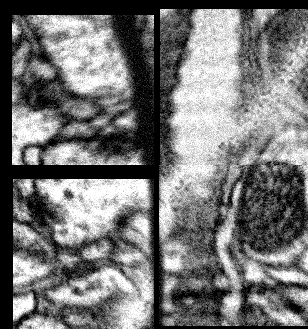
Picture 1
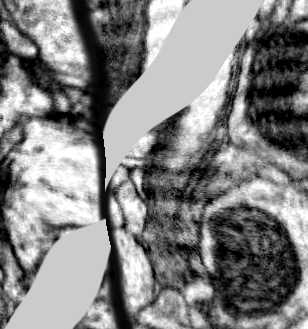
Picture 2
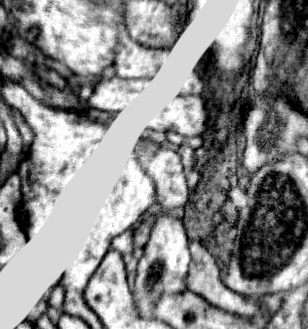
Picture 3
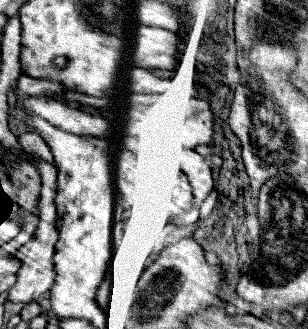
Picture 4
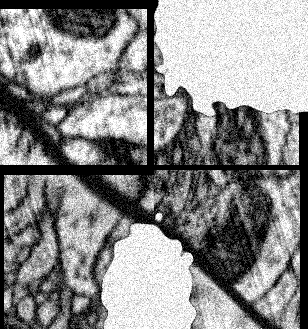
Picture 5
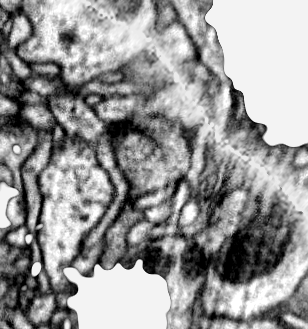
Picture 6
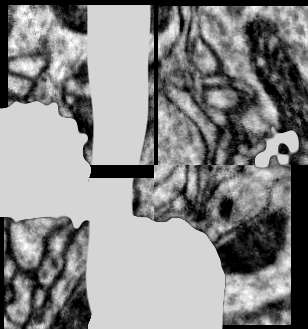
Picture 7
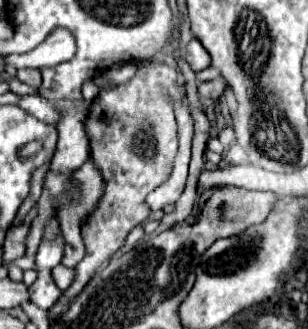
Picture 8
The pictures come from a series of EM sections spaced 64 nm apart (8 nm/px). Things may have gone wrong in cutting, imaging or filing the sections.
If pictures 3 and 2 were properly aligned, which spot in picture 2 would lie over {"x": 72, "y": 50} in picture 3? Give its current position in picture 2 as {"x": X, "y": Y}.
{"x": 74, "y": 60}

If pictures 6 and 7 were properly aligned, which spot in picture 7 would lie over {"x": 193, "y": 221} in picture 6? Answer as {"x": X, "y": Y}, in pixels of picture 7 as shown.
{"x": 190, "y": 211}

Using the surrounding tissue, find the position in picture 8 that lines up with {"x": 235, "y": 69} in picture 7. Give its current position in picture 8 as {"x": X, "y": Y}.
{"x": 219, "y": 63}

